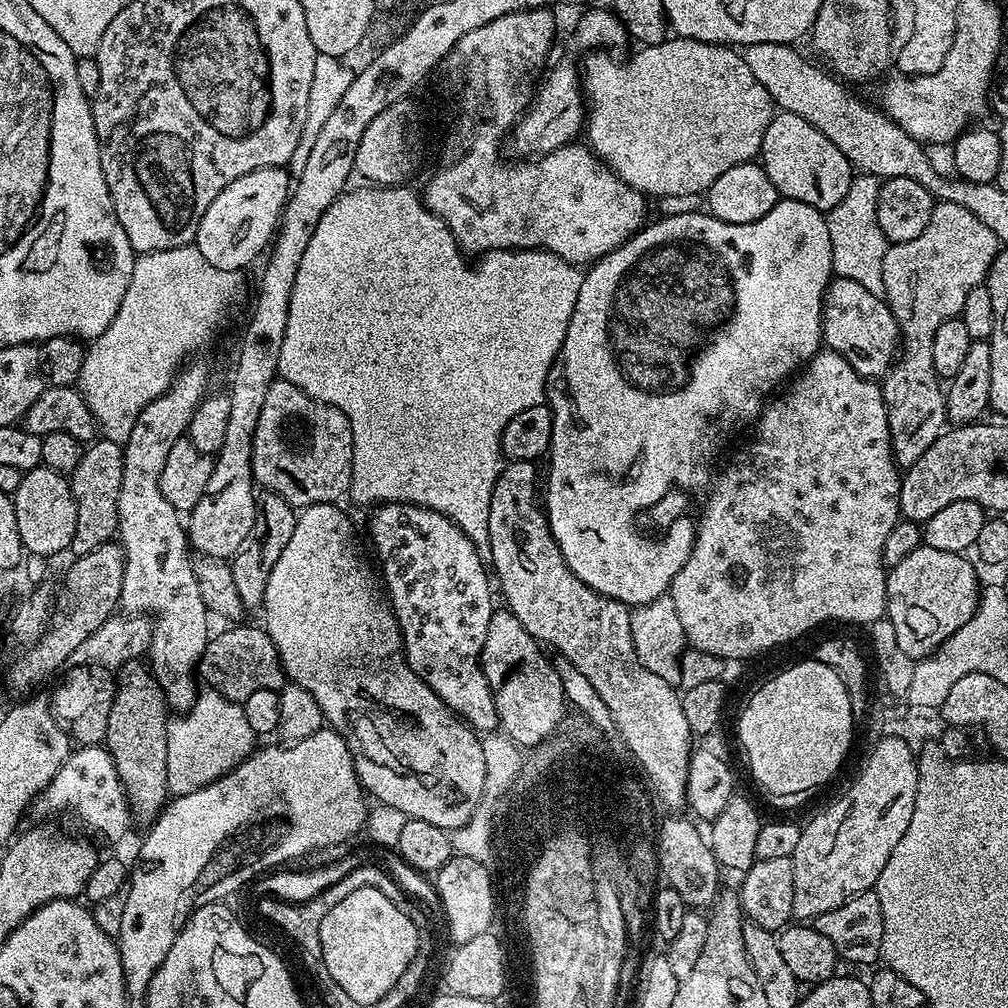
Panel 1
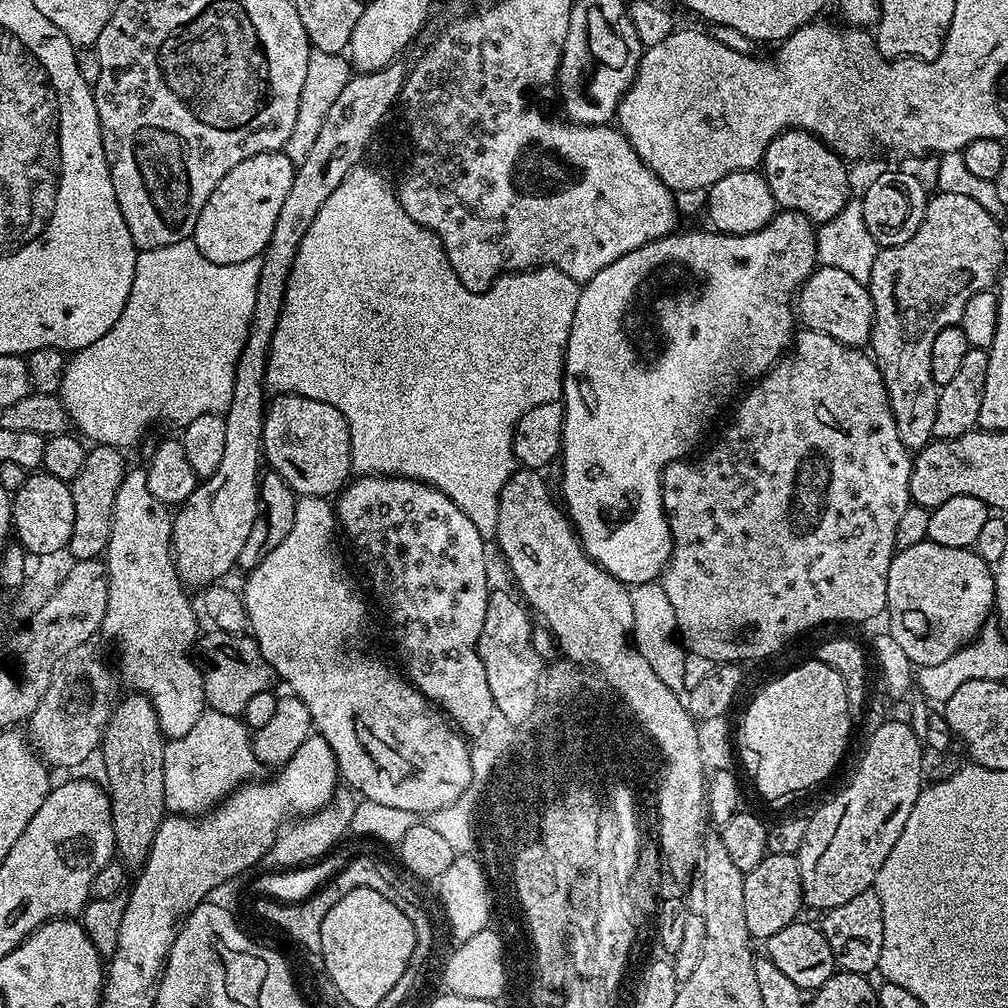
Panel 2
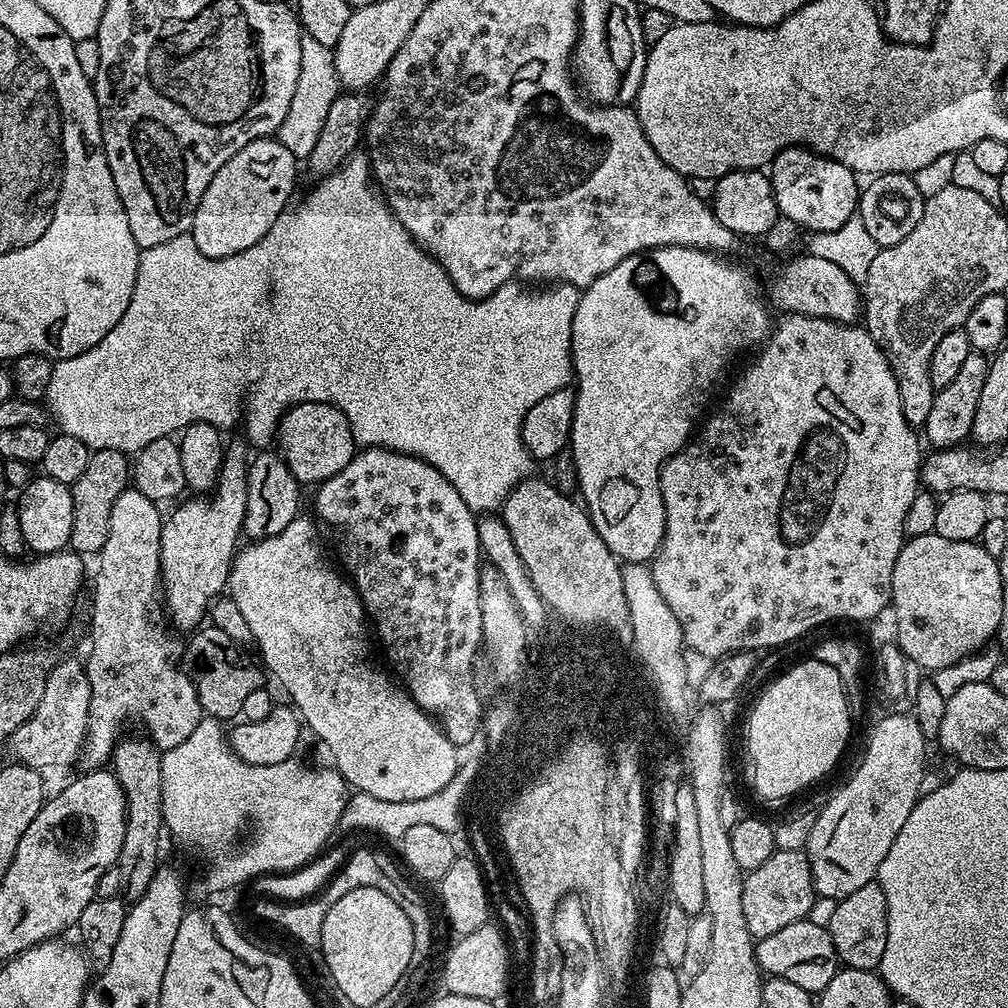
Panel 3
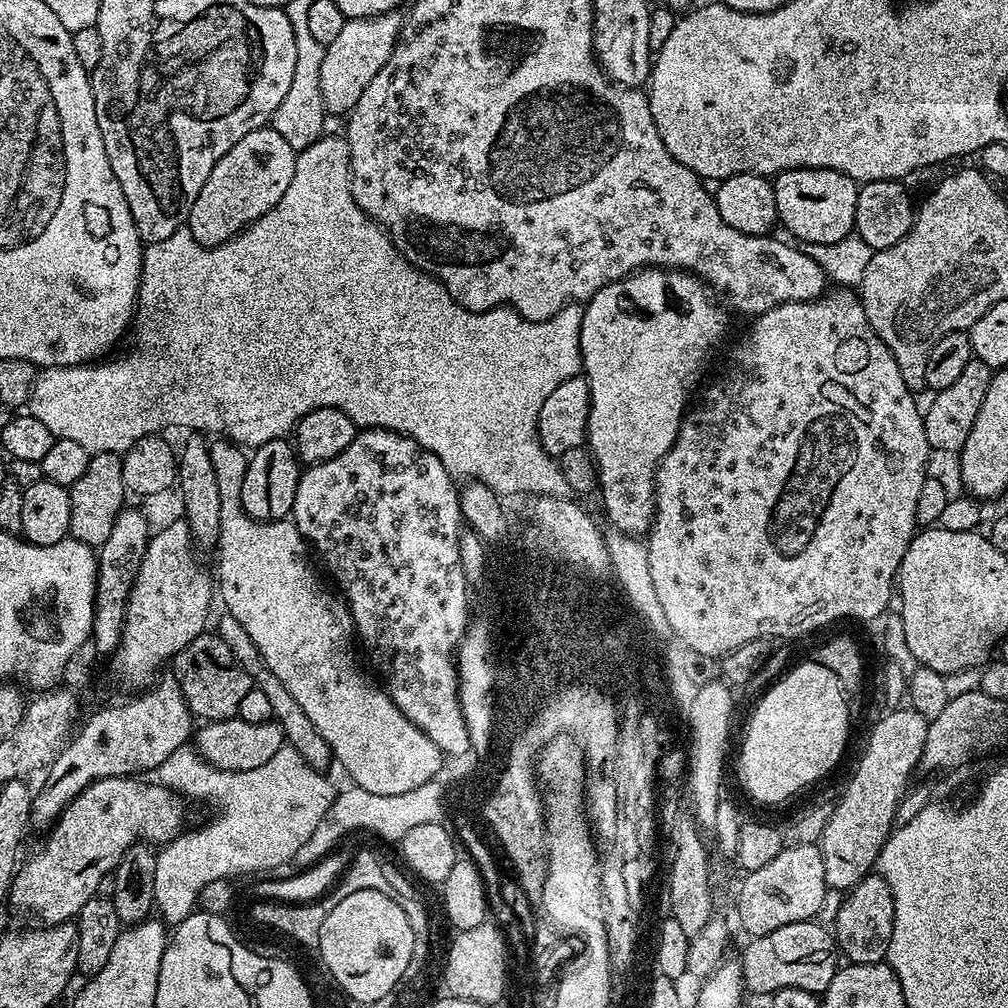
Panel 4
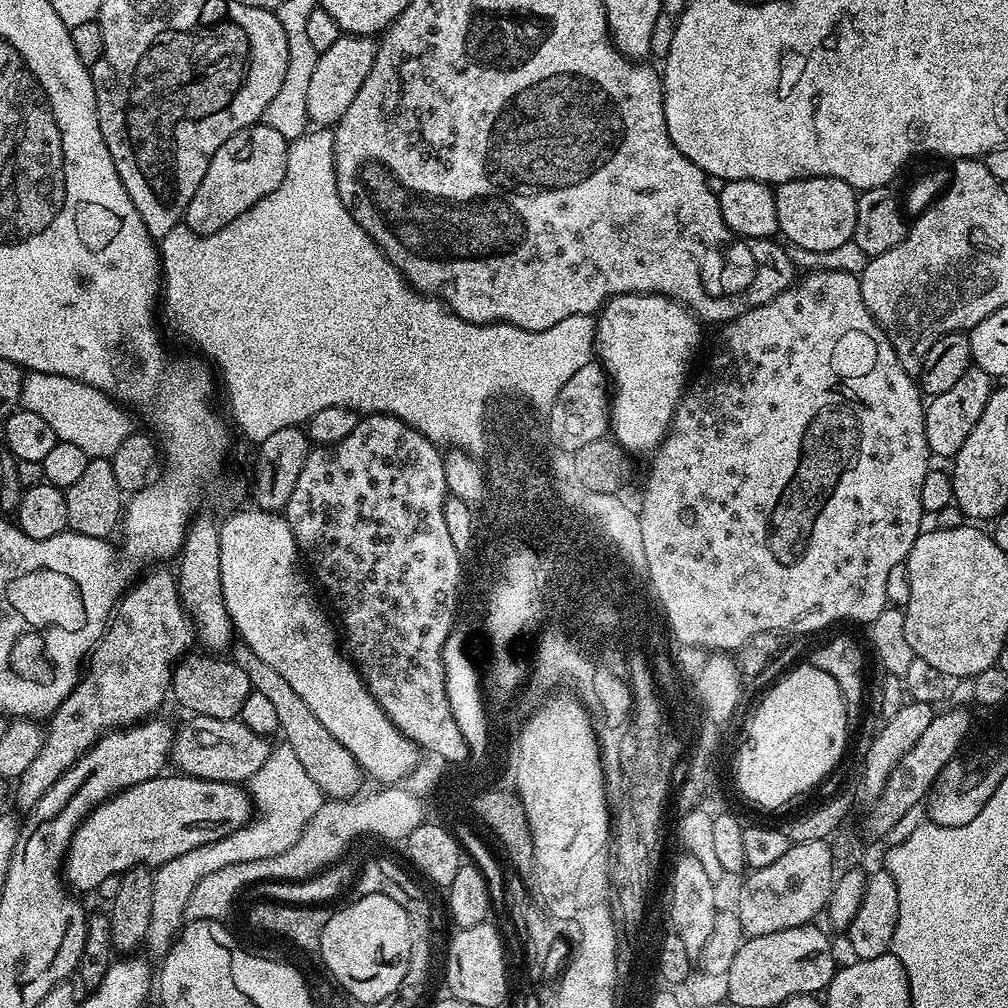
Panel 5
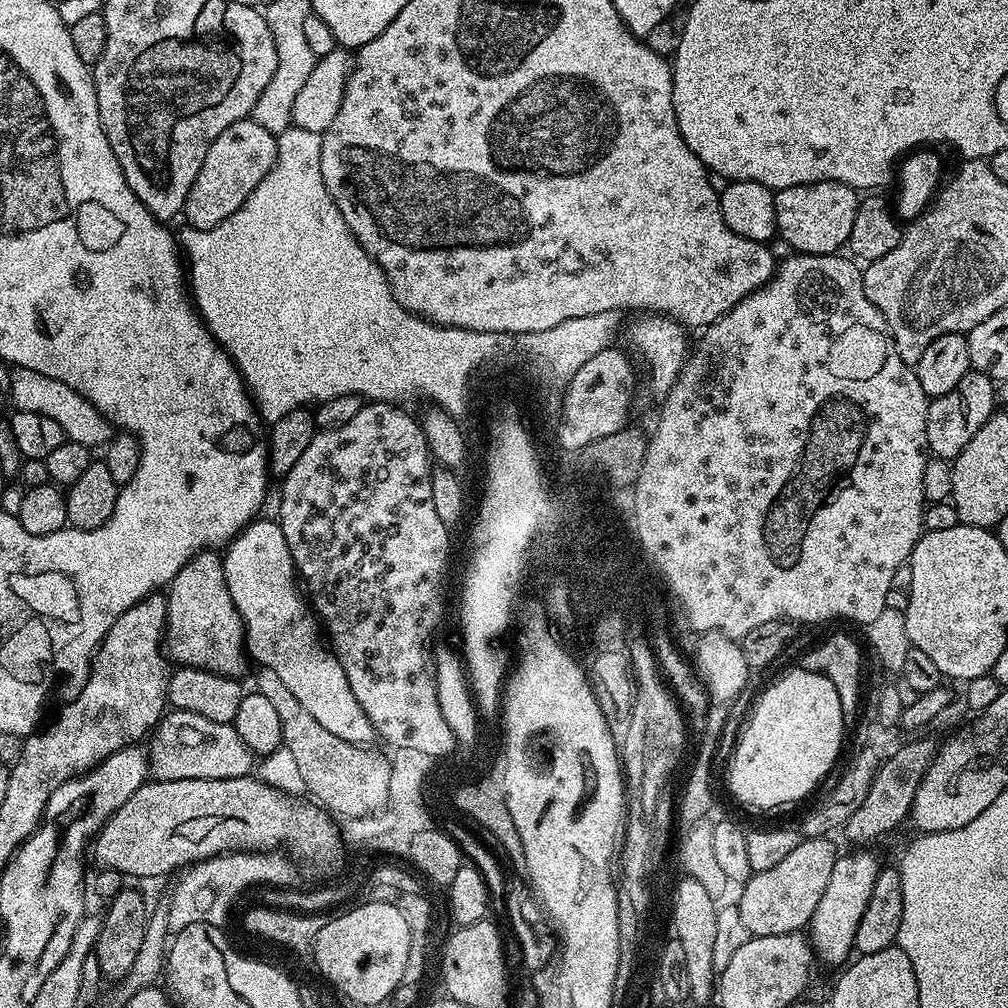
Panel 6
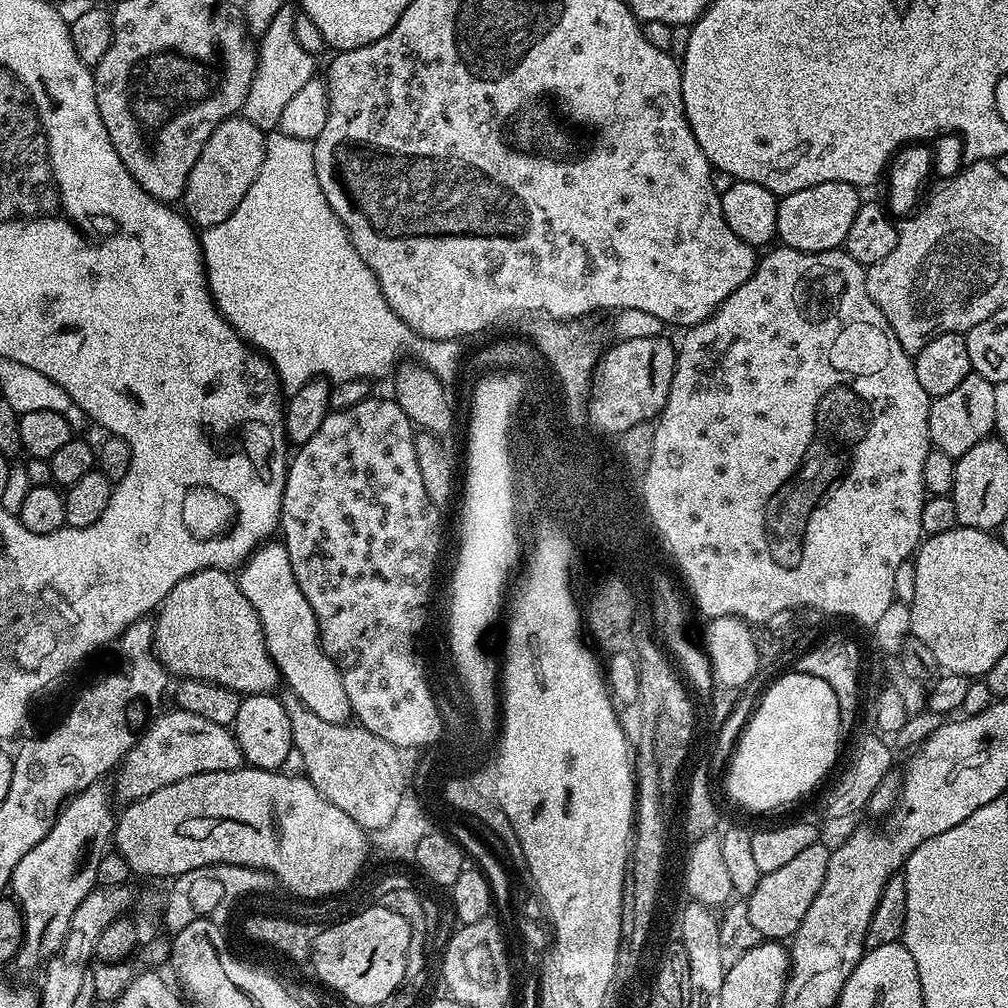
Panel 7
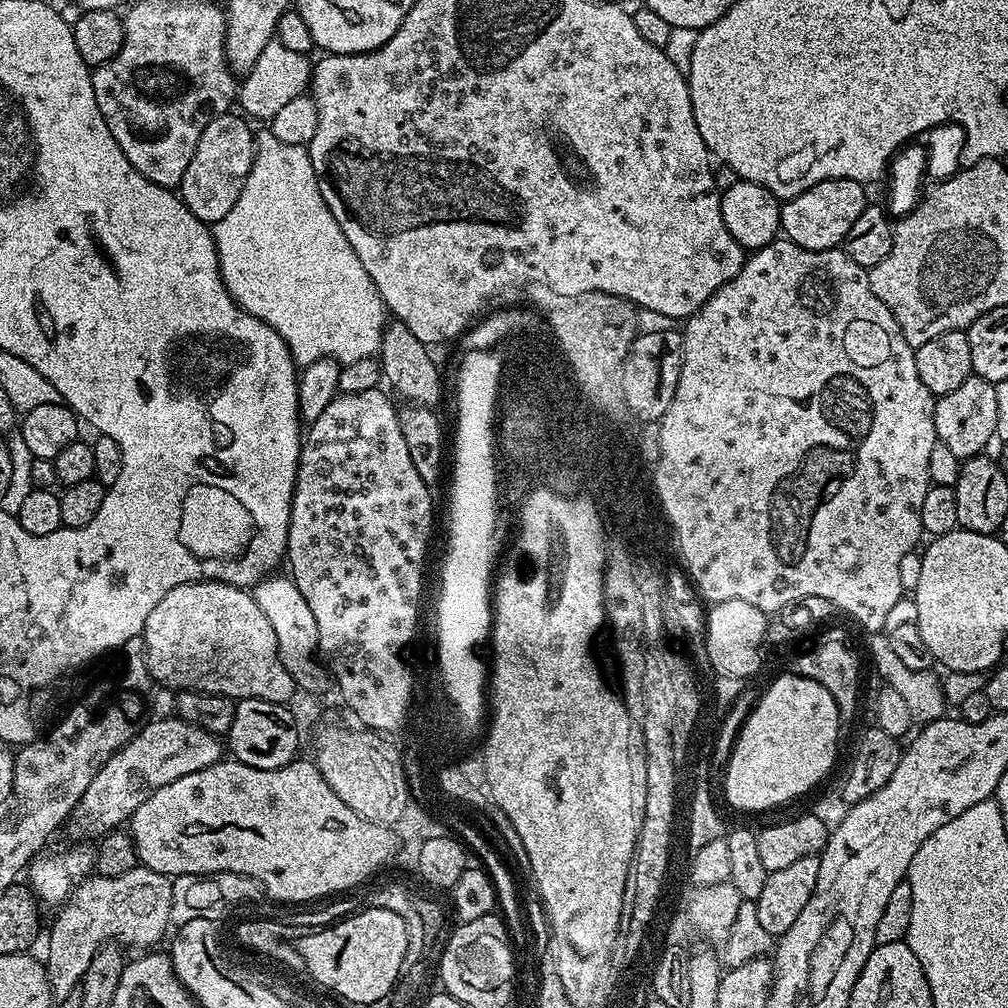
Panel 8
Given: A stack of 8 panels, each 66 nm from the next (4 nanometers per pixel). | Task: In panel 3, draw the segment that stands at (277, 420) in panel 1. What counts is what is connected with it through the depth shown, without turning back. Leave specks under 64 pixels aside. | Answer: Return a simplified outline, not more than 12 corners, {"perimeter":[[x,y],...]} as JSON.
{"perimeter":[[302,402],[280,418],[279,451],[302,486],[358,451],[348,416]]}

